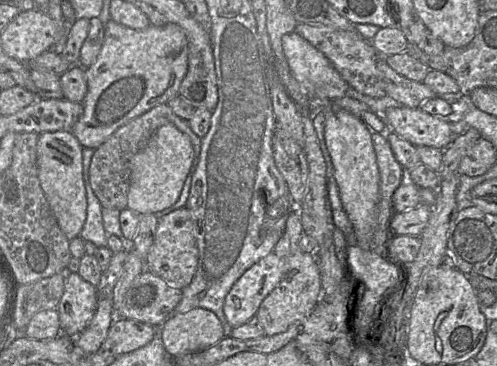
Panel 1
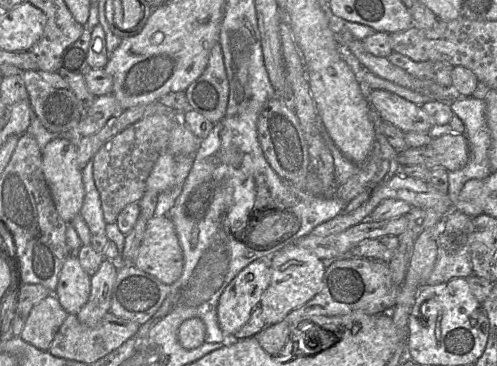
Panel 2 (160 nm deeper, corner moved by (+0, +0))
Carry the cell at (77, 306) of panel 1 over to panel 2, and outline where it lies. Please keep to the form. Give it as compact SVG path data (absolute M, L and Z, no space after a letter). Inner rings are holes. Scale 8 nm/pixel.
M69 255L61 268L54 293L68 314L76 315L87 303L91 291L91 276L82 268L78 257Z

